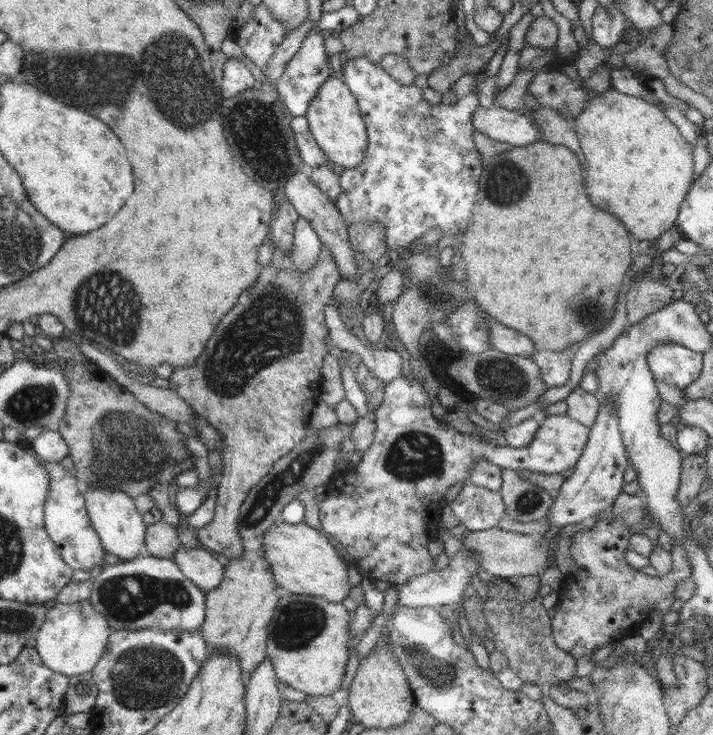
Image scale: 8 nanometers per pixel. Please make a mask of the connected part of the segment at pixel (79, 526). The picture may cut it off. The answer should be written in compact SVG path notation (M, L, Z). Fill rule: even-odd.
M23 444L28 452L34 454L34 458L42 463L48 472L50 478L50 489L44 504L44 524L46 532L57 546L62 560L75 570L85 570L90 573L94 566L98 566L104 560L107 552L104 550L100 537L92 528L87 509L85 508L85 498L81 494L82 488L76 479L76 475L72 475L66 471L62 464L54 461L42 461L31 444Z

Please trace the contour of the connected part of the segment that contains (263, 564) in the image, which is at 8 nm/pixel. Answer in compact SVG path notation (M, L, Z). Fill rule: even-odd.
M260 547L255 550L246 549L243 552L242 556L236 557L235 559L229 559L229 564L224 566L224 580L222 580L222 584L218 586L218 588L214 588L214 590L210 590L210 592L206 593L205 600L205 621L201 624L201 635L203 639L211 646L211 654L214 651L224 651L225 653L230 653L234 655L240 663L242 672L243 672L243 682L246 684L247 678L256 670L256 667L266 658L267 656L267 640L268 640L268 625L270 624L271 618L273 617L275 608L278 604L279 596L276 593L276 582L274 578L272 578L272 572L270 563L266 560L265 552L263 548Z

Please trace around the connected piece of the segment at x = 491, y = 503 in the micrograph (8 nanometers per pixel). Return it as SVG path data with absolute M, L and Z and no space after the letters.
M470 481L464 484L450 508L469 531L498 527L498 522L507 516L506 503L500 492L475 486Z

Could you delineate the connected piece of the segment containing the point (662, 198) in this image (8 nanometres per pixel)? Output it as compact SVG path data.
M610 87L605 93L596 94L592 98L582 109L582 113L574 119L574 124L588 164L586 186L592 204L618 216L634 243L644 240L654 242L664 231L676 228L681 204L695 178L693 147L661 108Z

